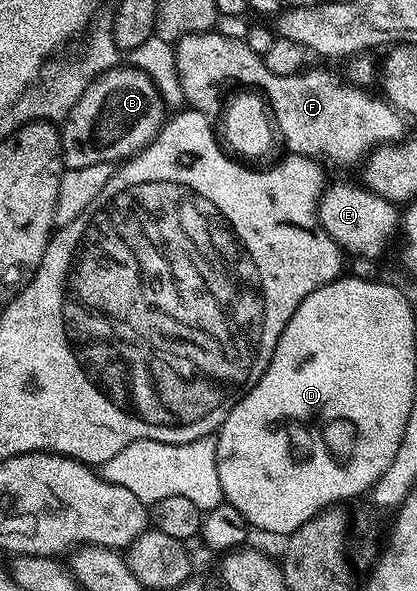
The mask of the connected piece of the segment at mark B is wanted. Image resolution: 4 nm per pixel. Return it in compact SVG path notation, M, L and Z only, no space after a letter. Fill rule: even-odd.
M119 64L106 70L94 82L90 82L62 123L63 164L66 169L80 170L89 164L101 164L102 162L115 164L120 160L126 160L138 154L143 147L150 146L155 135L163 129L165 103L154 80L145 71L139 69L138 65L123 65Z

